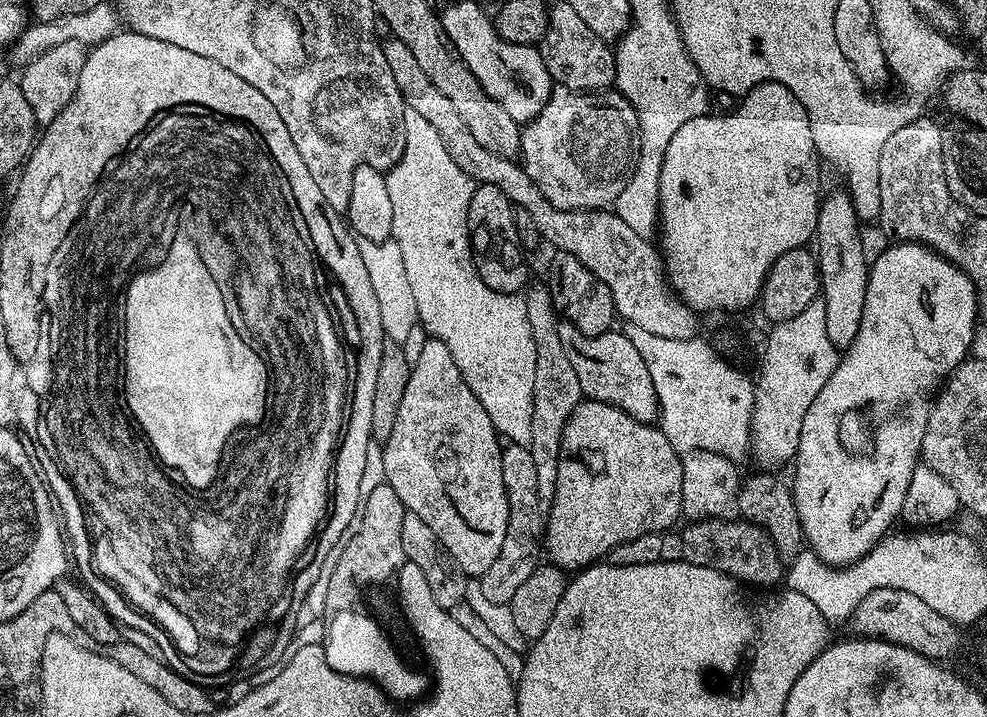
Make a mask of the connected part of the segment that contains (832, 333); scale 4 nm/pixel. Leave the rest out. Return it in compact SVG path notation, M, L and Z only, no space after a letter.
M841 194L829 200L828 197L821 199L814 251L820 268L820 296L826 314L826 336L838 350L849 348L854 338L858 338L858 326L862 326L862 310L866 306L870 265L862 254L861 227L862 221L856 216L851 196Z

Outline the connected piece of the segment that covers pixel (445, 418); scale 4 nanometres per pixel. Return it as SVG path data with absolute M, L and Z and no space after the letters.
M427 340L418 354L418 362L412 364L410 382L406 382L398 418L394 418L394 430L390 430L390 438L382 447L385 481L402 498L405 509L418 514L434 530L438 542L452 555L465 577L479 578L486 574L506 538L508 503L502 482L502 440L490 422L490 414L482 410L482 402L474 398L474 390L466 386L462 370L454 366L454 357L440 340Z

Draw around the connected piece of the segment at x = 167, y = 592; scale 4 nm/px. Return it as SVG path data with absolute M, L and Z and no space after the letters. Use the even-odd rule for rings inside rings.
M118 30L113 36L106 38L89 51L86 66L82 66L82 74L78 78L78 90L74 94L74 98L64 107L62 114L58 114L58 118L54 118L54 122L50 122L39 133L32 152L18 173L18 179L20 181L16 184L16 192L12 192L10 196L10 199L16 204L16 212L9 212L12 220L32 220L32 232L64 232L62 246L58 246L56 252L53 248L48 248L48 252L36 252L36 248L32 248L32 256L28 256L28 252L16 252L16 256L20 256L20 260L16 260L16 264L40 264L40 268L36 268L36 272L40 272L40 276L24 276L24 280L44 280L41 282L40 288L36 288L36 292L32 292L32 296L41 296L44 300L24 300L24 296L20 296L20 300L12 300L12 304L28 304L28 308L41 308L43 319L47 323L49 320L53 330L60 332L60 348L55 348L48 342L42 342L34 350L31 358L31 363L40 367L38 412L39 414L49 414L49 429L53 432L56 446L38 444L30 455L38 465L45 485L56 482L56 486L64 486L62 482L64 480L68 482L68 486L76 498L78 510L80 510L80 520L82 520L80 532L92 532L90 542L108 542L108 552L112 552L118 568L122 568L122 570L128 568L132 578L144 588L144 592L148 592L150 596L154 596L158 600L160 608L168 608L168 610L174 608L182 618L186 618L186 622L190 624L190 628L196 634L198 654L202 654L202 656L198 656L194 660L194 666L186 668L184 664L180 664L176 660L174 652L170 648L166 648L168 644L166 644L164 636L160 636L156 630L152 630L152 626L148 626L148 624L144 626L144 622L140 622L139 635L145 641L150 641L154 645L155 651L178 674L190 678L196 684L213 686L212 684L222 683L221 685L223 685L244 674L244 664L251 666L252 660L256 660L256 656L260 656L260 652L264 652L264 648L268 648L268 644L272 644L272 640L276 640L276 652L287 653L289 651L298 621L301 619L300 607L304 604L304 595L315 586L320 571L322 571L321 576L325 571L324 563L327 561L329 563L334 549L345 539L346 533L353 527L362 503L362 498L358 494L358 486L362 482L362 470L366 470L366 446L373 439L370 418L374 410L374 382L378 382L378 362L382 358L386 337L382 330L382 313L378 311L378 298L374 295L374 286L370 286L370 274L366 274L362 254L358 254L356 236L342 219L341 213L332 209L326 202L326 198L322 198L322 190L318 190L318 182L314 182L310 170L306 170L306 162L302 162L302 154L298 154L298 146L294 146L294 138L290 138L290 130L286 130L286 122L282 122L282 114L278 114L278 110L274 110L270 98L266 98L266 94L262 94L262 90L254 90L254 86L250 86L250 82L242 82L242 78L238 78L238 74L226 70L226 66L218 66L218 62L210 62L210 58L202 58L202 54L182 50L182 46L170 46L170 42L162 42L158 38L150 38L146 34L138 34L131 30ZM340 412L350 412L350 427L348 428L348 440L344 440L344 452L340 452L340 464L332 467L328 462L328 452L333 451L332 436L336 436L336 420L340 420ZM325 486L326 514L328 514L326 516L326 522L328 522L326 550L317 550L316 547L310 545L318 530L318 522L320 514L322 514L322 506L324 506Z

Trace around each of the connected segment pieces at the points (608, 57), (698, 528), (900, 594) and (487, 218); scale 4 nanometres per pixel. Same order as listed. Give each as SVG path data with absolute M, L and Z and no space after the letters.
M567 2L552 4L548 14L548 29L538 45L542 62L557 85L576 92L598 92L613 87L616 79L616 58L609 41L598 38Z
M737 518L735 520L694 520L685 523L684 533L680 536L679 555L689 560L694 566L710 566L710 570L718 570L727 576L733 576L741 584L755 586L760 590L768 590L785 579L786 564L780 559L780 551L774 546L774 542L765 534L757 524L751 524L749 520Z
M873 590L871 594L866 594L862 602L858 602L856 611L850 617L850 625L857 637L870 640L885 640L898 646L906 646L906 650L914 650L926 658L937 662L948 662L948 659L960 648L961 625L950 622L950 618L942 618L938 610L932 609L927 602L921 602L915 594L909 594L906 590Z
M476 184L468 207L468 236L472 239L472 259L476 261L482 282L486 282L486 286L495 292L516 294L529 280L528 264L524 261L526 250L520 244L518 230L514 226L513 207L498 186Z

